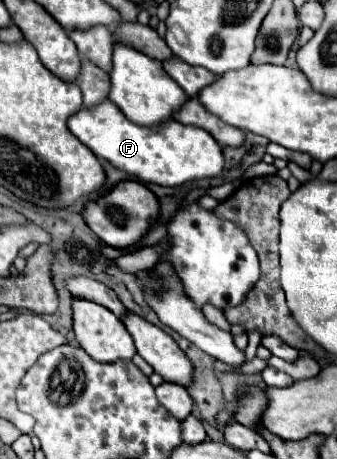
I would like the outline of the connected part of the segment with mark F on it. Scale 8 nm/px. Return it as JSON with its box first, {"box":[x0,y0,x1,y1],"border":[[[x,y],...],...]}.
{"box":[67,101,225,187],"border":[[[103,101],[91,109],[83,107],[79,113],[69,117],[67,127],[99,159],[109,161],[113,167],[129,173],[141,183],[177,187],[195,179],[217,177],[225,165],[221,145],[217,145],[213,135],[205,133],[205,129],[181,125],[175,119],[161,127],[139,127],[131,123],[111,101]]]}

